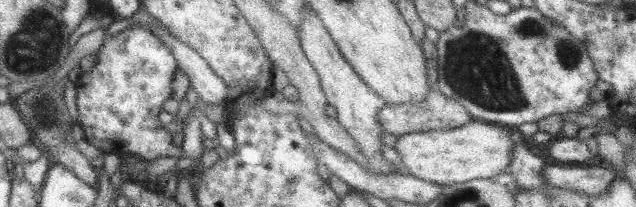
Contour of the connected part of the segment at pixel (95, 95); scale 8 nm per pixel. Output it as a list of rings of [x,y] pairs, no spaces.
[[[134,25],[109,36],[105,34],[102,47],[97,53],[98,61],[92,69],[83,71],[76,81],[77,106],[80,126],[85,132],[85,140],[103,153],[116,155],[136,155],[143,160],[156,160],[158,157],[182,157],[184,151],[174,147],[172,134],[162,127],[159,115],[162,105],[172,98],[172,84],[175,71],[179,67],[176,58],[167,45],[143,25]]]

